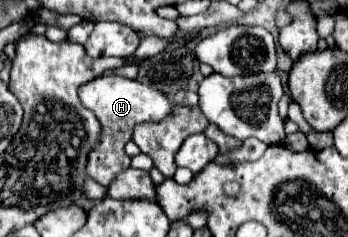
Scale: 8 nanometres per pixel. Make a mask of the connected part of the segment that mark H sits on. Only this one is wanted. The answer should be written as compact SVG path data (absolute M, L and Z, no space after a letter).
M105 74L91 80L79 90L79 98L85 108L95 112L95 116L103 126L101 144L97 144L97 148L89 154L89 166L87 166L89 176L103 186L109 186L117 178L117 174L129 168L131 158L125 154L125 144L131 140L133 128L141 122L161 122L173 110L169 98L163 92L117 74Z

